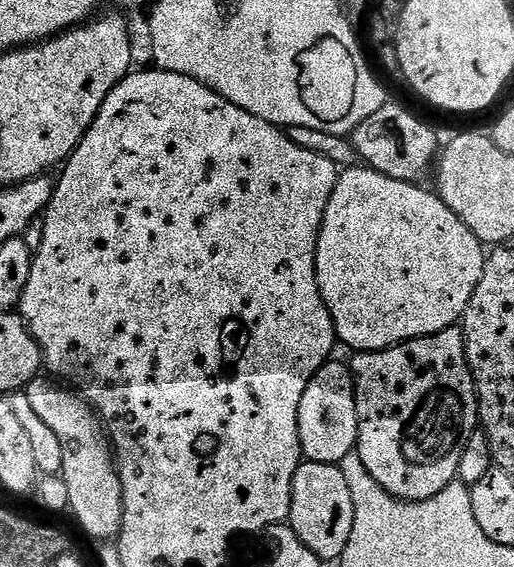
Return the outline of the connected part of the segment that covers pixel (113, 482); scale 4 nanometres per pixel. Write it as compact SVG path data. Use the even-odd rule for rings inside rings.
M40 374L31 384L27 384L24 394L28 398L28 402L32 402L32 410L36 410L36 414L56 433L56 439L60 441L60 450L64 453L64 466L60 475L64 478L64 482L68 482L69 511L74 512L79 526L92 539L106 540L102 542L113 541L122 530L124 494L122 493L122 483L120 482L114 450L98 413L94 411L89 400L46 374Z

